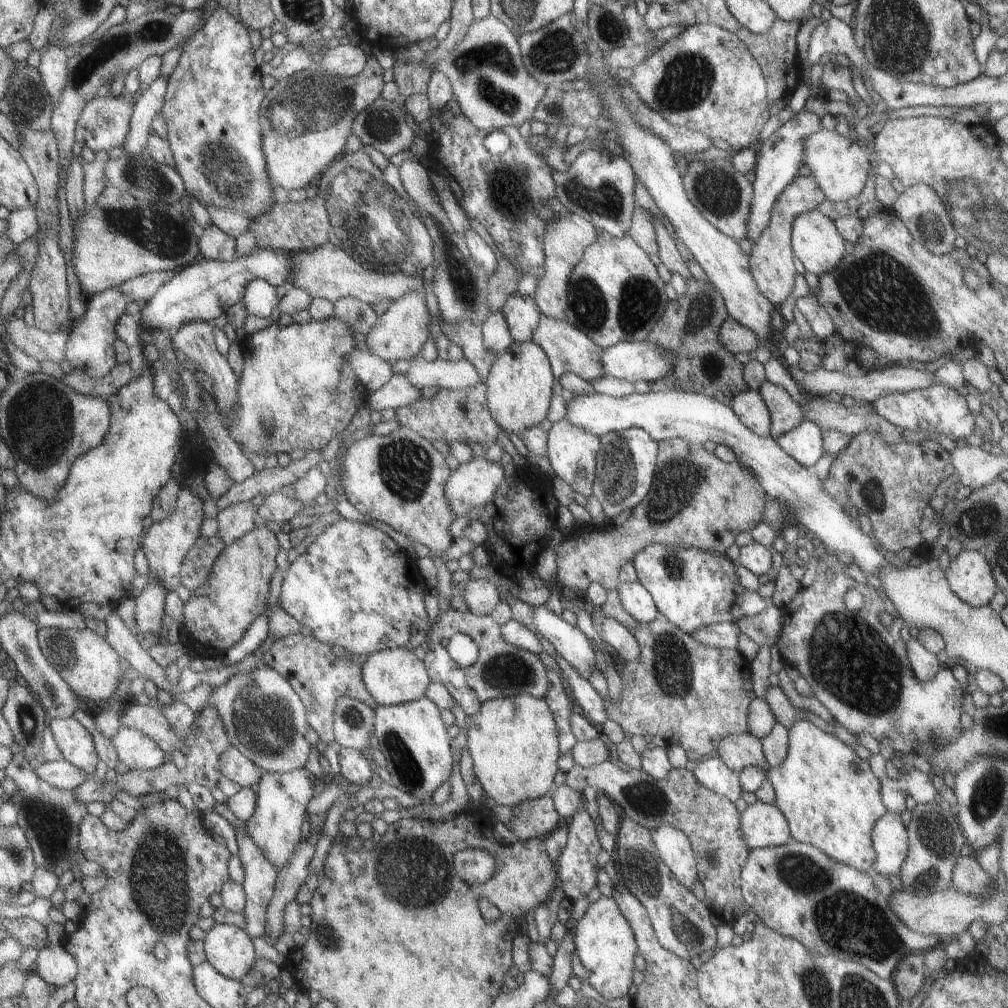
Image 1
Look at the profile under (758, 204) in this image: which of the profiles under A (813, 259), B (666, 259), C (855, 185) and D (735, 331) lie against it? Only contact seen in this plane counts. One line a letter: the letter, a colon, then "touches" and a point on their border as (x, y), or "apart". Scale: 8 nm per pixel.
A: apart
B: apart
C: touches (804, 139)
D: apart

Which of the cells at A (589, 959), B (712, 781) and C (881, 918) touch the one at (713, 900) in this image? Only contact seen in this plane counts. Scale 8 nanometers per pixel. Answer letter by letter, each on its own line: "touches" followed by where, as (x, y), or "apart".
A: apart
B: touches (710, 789)
C: touches (739, 880)

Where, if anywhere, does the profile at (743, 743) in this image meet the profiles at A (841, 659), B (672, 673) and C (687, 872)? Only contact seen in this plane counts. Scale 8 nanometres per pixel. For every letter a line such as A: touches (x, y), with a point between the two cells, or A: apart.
A: apart
B: touches (728, 734)
C: apart

